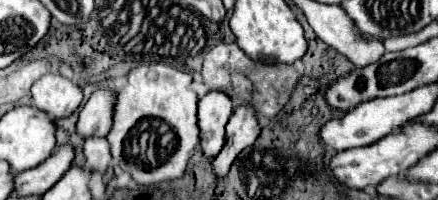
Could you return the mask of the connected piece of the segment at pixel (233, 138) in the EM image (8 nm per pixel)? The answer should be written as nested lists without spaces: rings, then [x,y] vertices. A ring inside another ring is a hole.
[[[251,104],[237,106],[227,122],[225,146],[215,156],[213,170],[217,170],[217,174],[225,174],[225,170],[229,170],[231,162],[239,156],[239,152],[245,150],[247,146],[253,146],[259,134],[261,134],[261,128],[255,116],[255,108]]]

